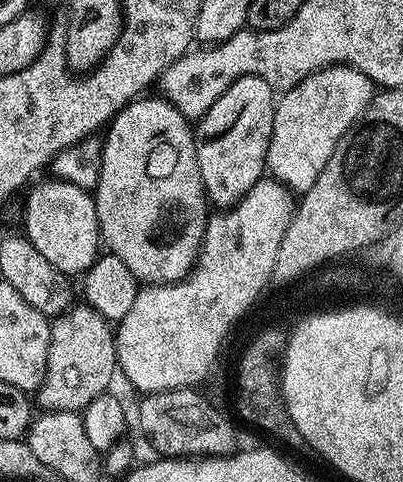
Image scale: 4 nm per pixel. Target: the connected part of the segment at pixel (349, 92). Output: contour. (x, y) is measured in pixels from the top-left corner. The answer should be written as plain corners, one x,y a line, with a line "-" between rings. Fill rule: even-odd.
326,66
305,76
293,89
282,91
275,103
266,173
292,192
313,188
313,180
321,176
321,168
329,164
329,156
372,97
373,84
352,66

